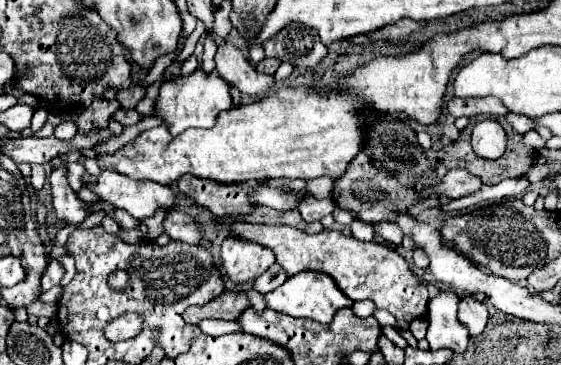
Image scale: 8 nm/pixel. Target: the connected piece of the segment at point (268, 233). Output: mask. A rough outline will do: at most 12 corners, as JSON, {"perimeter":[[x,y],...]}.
{"perimeter":[[230,224],[294,276],[420,318],[428,290],[396,252],[338,230]]}

